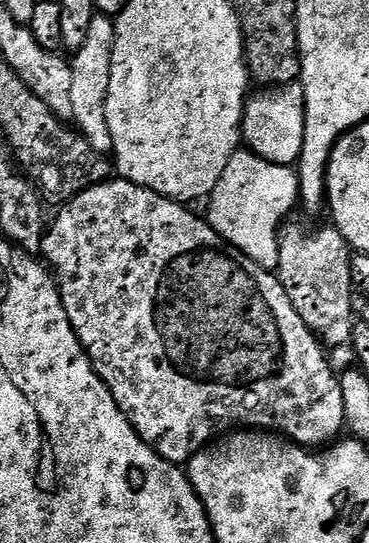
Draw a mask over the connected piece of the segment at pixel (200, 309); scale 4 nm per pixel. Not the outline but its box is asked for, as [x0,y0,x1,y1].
[41,178,346,465]

